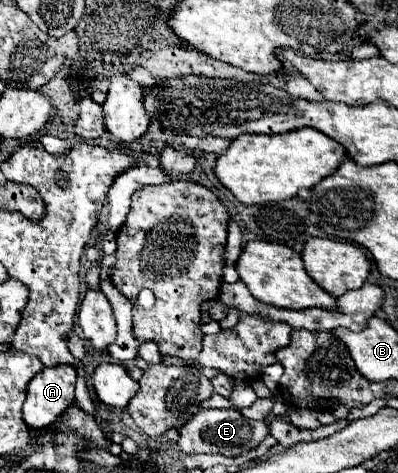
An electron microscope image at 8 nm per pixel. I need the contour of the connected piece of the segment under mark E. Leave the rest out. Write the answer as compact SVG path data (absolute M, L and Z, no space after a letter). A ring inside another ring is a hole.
M201 409L187 425L179 429L181 453L219 453L225 457L237 457L255 449L269 435L265 421L251 421L237 409Z

